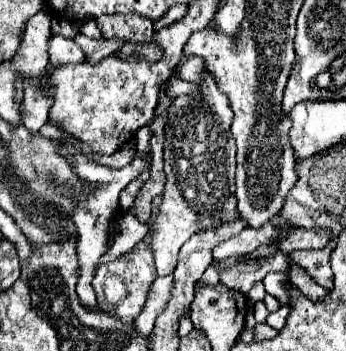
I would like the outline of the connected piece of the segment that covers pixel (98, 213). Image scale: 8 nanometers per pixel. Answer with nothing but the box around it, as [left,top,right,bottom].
[61,145,151,311]

